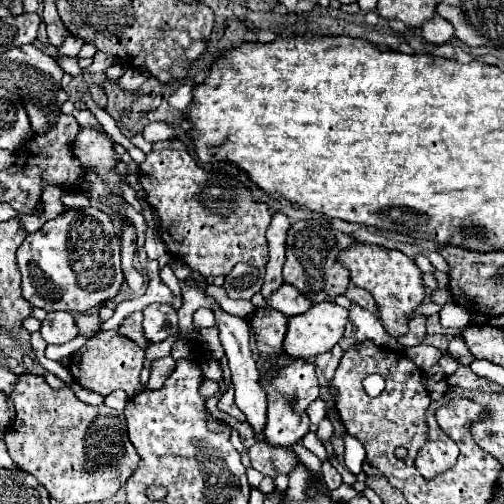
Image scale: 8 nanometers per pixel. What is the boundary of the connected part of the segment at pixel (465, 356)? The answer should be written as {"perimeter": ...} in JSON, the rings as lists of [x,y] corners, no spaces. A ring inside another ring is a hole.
{"perimeter":[[[454,337],[448,345],[448,351],[446,351],[450,357],[454,357],[460,365],[470,365],[474,361],[474,355],[468,351],[466,343],[462,337]]]}

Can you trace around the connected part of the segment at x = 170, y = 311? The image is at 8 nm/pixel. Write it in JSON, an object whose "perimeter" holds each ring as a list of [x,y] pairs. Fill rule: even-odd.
{"perimeter":[[[152,303],[144,311],[144,335],[152,343],[164,341],[170,335],[172,323],[176,321],[176,309],[172,305]]]}

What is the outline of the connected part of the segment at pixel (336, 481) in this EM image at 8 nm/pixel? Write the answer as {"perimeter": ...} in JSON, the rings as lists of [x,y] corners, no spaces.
{"perimeter":[[[324,461],[322,463],[322,477],[324,477],[324,481],[326,481],[326,485],[328,485],[328,489],[338,489],[340,487],[340,483],[342,483],[342,477],[340,477],[340,473],[334,469],[334,465],[330,463],[330,461]]]}

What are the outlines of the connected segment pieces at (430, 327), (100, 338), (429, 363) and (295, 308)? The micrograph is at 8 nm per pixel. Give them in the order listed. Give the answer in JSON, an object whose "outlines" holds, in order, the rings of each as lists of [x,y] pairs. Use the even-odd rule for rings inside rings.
{"outlines":[[[[432,315],[429,316],[426,320],[426,330],[427,330],[427,334],[431,335],[431,334],[450,334],[452,336],[459,336],[461,335],[462,331],[458,330],[458,329],[445,329],[442,327],[442,325],[440,324],[440,320],[439,320],[439,315]]],[[[116,329],[100,331],[90,337],[72,357],[70,357],[70,373],[84,389],[96,391],[100,395],[110,395],[116,389],[128,393],[128,397],[142,391],[140,387],[140,371],[144,363],[144,349],[136,345],[132,339],[120,335]]],[[[416,345],[406,349],[406,357],[410,357],[416,363],[416,367],[422,371],[428,371],[430,367],[434,367],[442,355],[444,355],[442,351],[430,345]]],[[[284,283],[278,291],[274,291],[266,303],[274,309],[278,309],[280,313],[284,313],[286,317],[292,317],[292,315],[298,315],[298,313],[304,313],[312,307],[312,301],[308,301],[304,295],[298,293],[296,287]]]]}

